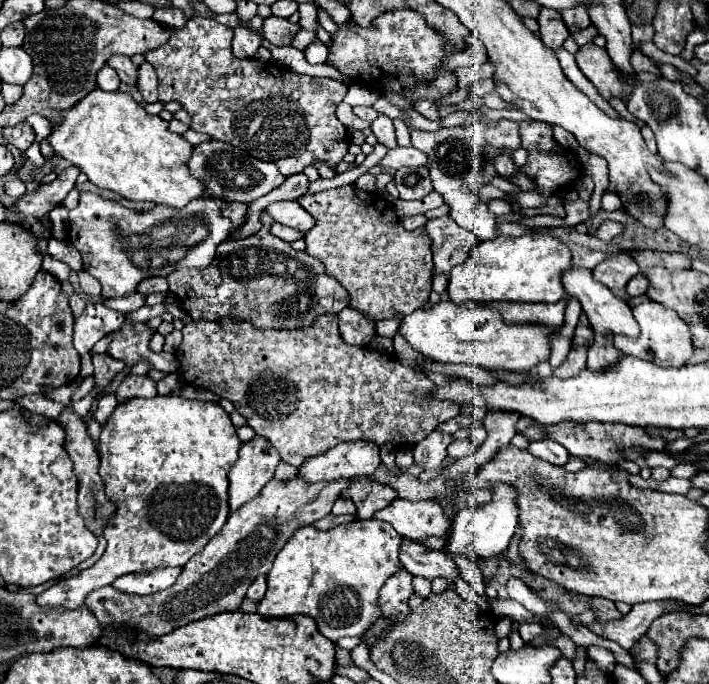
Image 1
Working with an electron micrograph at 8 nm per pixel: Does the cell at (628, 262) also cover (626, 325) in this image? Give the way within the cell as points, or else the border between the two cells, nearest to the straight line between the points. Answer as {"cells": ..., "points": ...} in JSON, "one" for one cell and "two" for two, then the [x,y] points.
{"cells":"two","points":[[592,271],[594,279],[598,283],[605,285],[616,297],[628,302]]}

